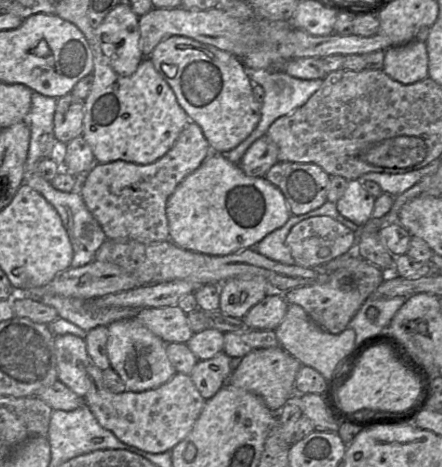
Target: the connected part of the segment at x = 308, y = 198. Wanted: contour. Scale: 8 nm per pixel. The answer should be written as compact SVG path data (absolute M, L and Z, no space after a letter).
M278 162L264 176L284 195L292 215L303 215L327 200L330 176L313 163Z

